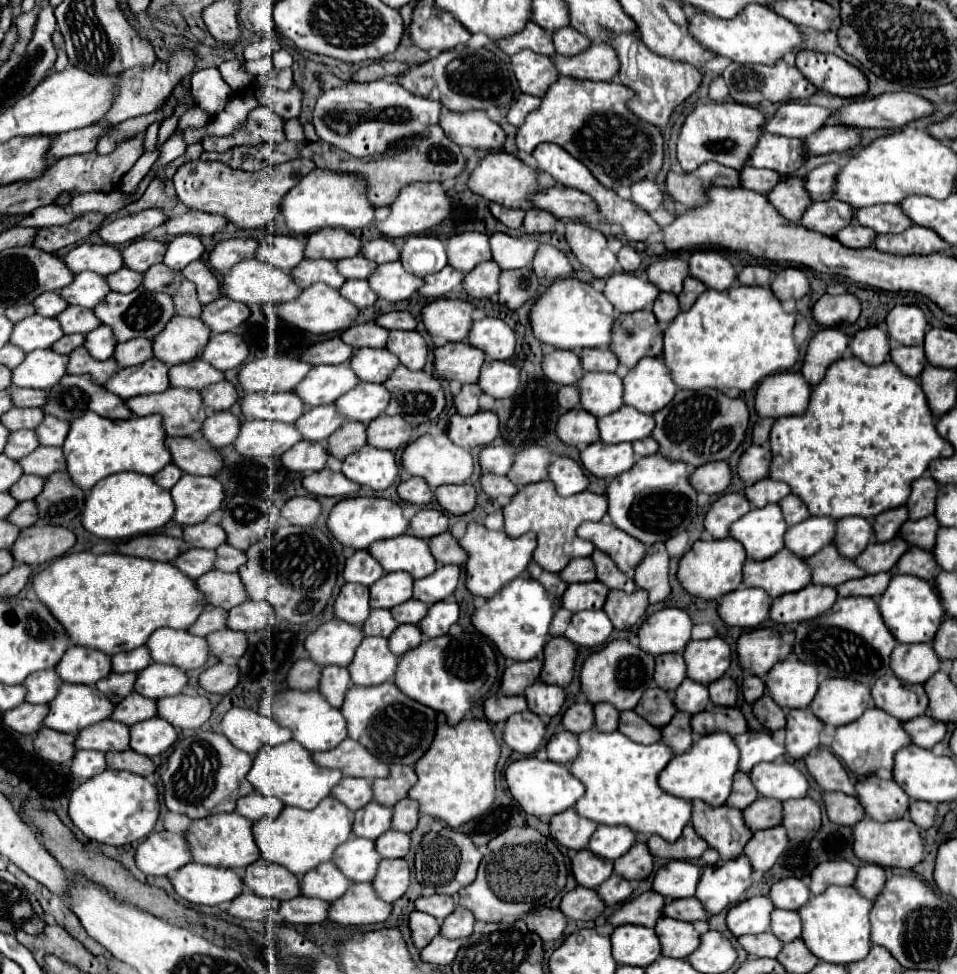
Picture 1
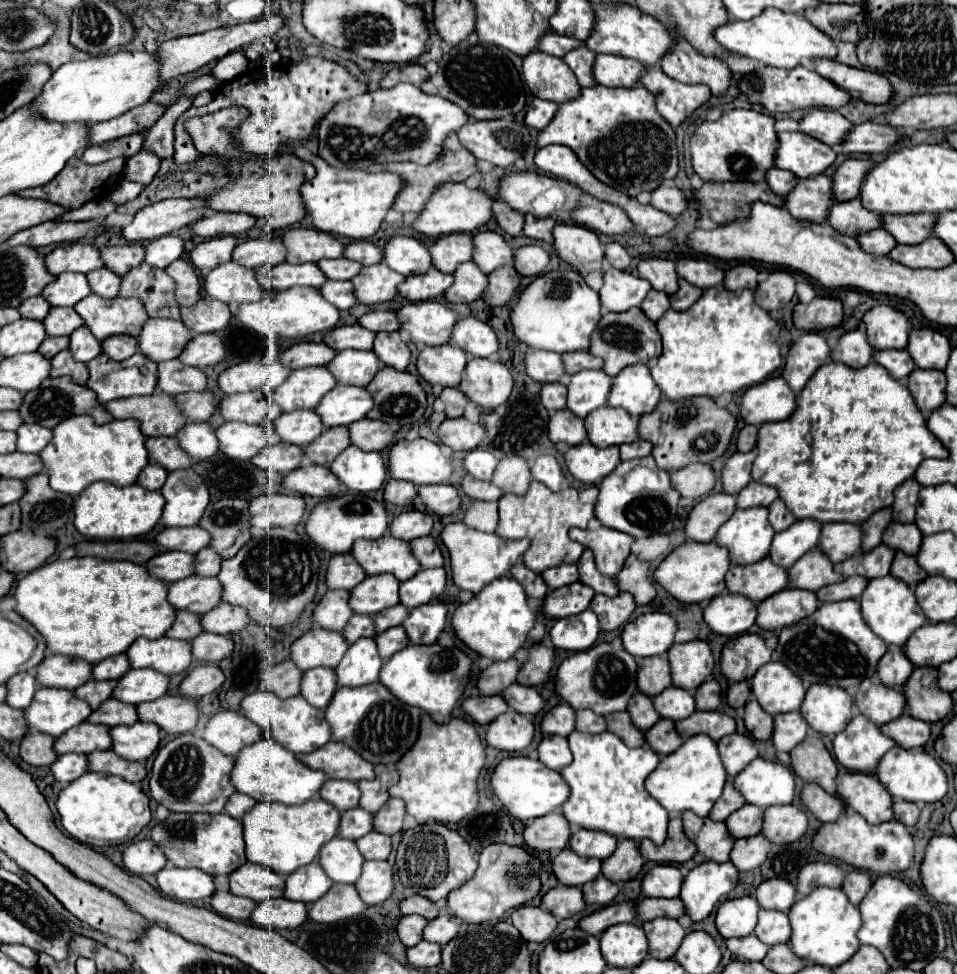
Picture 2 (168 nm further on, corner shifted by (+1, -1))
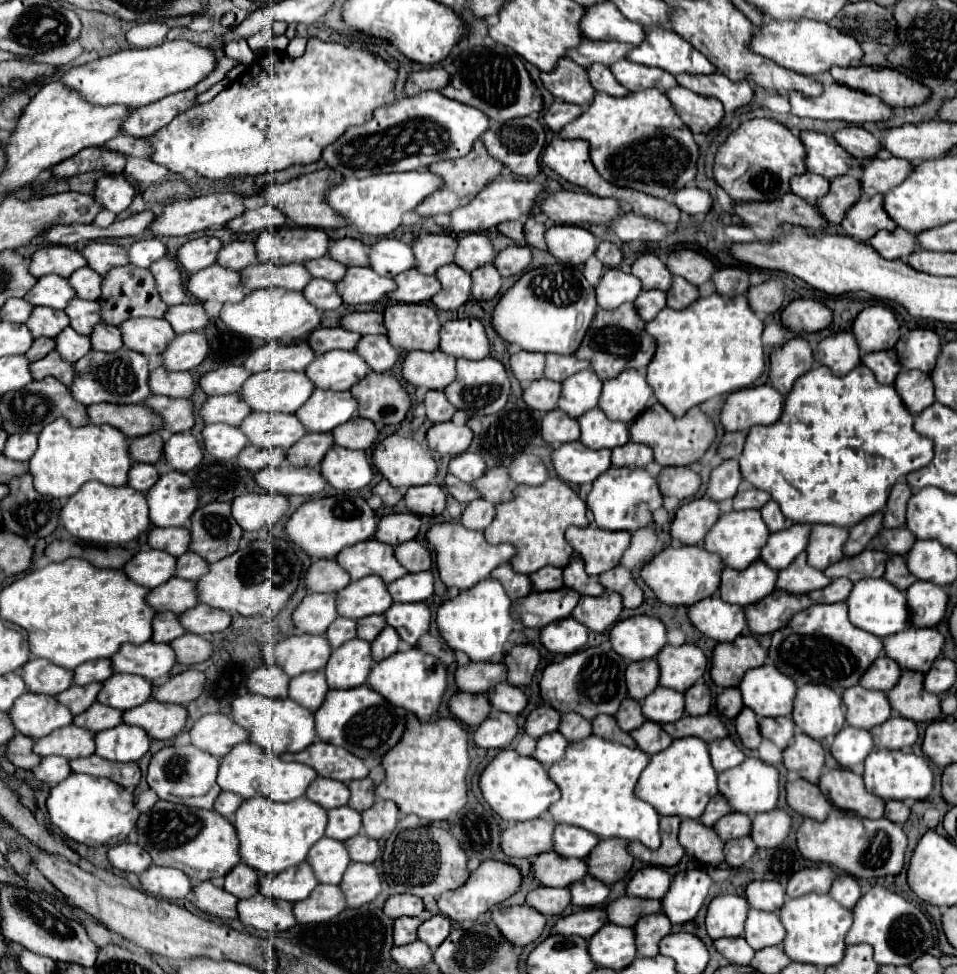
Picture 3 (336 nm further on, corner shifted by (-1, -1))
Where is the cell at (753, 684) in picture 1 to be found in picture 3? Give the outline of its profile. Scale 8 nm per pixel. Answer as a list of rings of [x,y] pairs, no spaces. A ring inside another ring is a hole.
[[[730,687],[730,689],[724,689],[724,691],[718,695],[716,705],[718,705],[718,711],[720,711],[724,717],[734,719],[734,717],[742,711],[742,707],[744,707],[740,689],[732,689],[732,687]]]

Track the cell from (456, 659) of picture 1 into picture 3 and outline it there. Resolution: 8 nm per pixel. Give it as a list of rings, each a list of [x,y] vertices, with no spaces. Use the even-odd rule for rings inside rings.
[[[412,647],[408,651],[398,651],[386,661],[380,661],[374,665],[368,677],[368,685],[378,689],[382,697],[386,697],[392,705],[398,705],[406,711],[412,711],[420,721],[432,721],[438,713],[438,707],[442,703],[442,697],[446,693],[448,683],[448,669],[444,663],[440,663],[434,655],[422,653],[418,647]]]

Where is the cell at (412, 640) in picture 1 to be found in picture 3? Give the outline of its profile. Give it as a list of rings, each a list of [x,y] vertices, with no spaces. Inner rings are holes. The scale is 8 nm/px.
[[[384,627],[382,633],[372,641],[372,657],[374,661],[382,661],[398,651],[400,637],[392,627]]]

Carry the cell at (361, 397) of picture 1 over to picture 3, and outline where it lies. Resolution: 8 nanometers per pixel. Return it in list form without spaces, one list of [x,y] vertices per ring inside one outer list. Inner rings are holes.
[[[316,389],[314,397],[298,409],[298,419],[306,429],[316,433],[328,433],[334,427],[350,421],[358,411],[358,401],[350,391],[326,391]]]

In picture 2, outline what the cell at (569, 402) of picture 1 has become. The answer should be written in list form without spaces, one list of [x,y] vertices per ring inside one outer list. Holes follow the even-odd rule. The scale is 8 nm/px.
[[[544,383],[540,389],[540,401],[548,411],[558,411],[566,407],[566,385],[564,383]]]

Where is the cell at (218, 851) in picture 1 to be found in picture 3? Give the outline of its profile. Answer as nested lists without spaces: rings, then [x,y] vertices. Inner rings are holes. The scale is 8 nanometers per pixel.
[[[158,801],[148,819],[138,821],[138,845],[142,845],[156,865],[176,867],[184,871],[194,883],[208,881],[212,877],[224,877],[234,865],[240,863],[238,835],[234,825],[216,811],[176,805]]]

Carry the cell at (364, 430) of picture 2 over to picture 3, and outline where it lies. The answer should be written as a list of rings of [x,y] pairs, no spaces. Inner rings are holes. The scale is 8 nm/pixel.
[[[354,417],[346,425],[334,429],[334,441],[346,449],[370,449],[376,445],[380,429],[362,417]]]

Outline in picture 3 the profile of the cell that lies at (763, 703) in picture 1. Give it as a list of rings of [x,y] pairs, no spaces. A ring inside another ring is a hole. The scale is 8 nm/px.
[[[744,707],[742,713],[736,717],[736,731],[738,731],[744,747],[758,749],[758,745],[762,741],[762,733],[760,733],[758,715],[752,709]]]

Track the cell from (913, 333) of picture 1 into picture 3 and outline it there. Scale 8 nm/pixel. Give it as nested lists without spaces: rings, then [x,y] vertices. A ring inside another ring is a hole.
[[[872,305],[858,313],[852,333],[856,335],[862,353],[890,351],[900,337],[900,325],[888,307]]]

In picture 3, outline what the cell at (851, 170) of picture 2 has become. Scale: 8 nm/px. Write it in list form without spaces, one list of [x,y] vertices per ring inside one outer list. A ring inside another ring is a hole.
[[[898,157],[870,159],[870,163],[862,167],[860,175],[862,195],[872,197],[876,193],[884,193],[886,189],[890,189],[890,185],[898,185],[898,181],[906,177],[906,173],[910,173],[910,165],[912,163]]]

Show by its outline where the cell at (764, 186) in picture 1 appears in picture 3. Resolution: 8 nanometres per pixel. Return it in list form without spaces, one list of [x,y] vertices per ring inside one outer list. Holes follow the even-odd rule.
[[[802,173],[790,179],[790,191],[796,193],[798,197],[806,199],[808,203],[814,203],[818,197],[826,195],[830,181],[826,181],[824,177],[812,175],[812,173]]]

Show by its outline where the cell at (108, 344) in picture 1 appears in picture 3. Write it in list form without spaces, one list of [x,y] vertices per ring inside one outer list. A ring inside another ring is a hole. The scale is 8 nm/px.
[[[66,327],[58,337],[56,337],[56,351],[70,363],[82,359],[84,355],[88,355],[92,349],[90,337],[74,333],[72,327]]]

